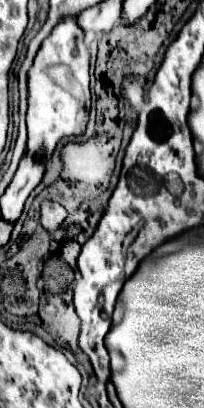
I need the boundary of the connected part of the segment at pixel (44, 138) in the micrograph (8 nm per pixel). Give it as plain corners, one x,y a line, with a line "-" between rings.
67,17
59,23
53,33
39,47
31,69
27,71
27,157
33,161
45,161
45,169
53,159
55,147
69,137
85,133
91,109
91,89
89,89
89,49
85,45
85,35
77,25
77,17

